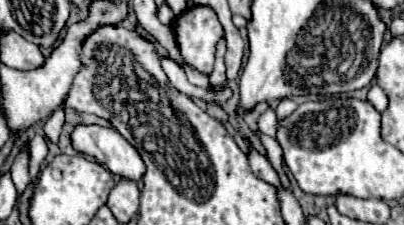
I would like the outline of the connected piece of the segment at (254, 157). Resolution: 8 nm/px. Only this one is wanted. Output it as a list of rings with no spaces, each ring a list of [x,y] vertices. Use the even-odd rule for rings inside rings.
[[[249,147],[249,167],[251,167],[251,171],[257,175],[257,177],[261,177],[261,179],[265,179],[267,183],[273,183],[273,185],[281,185],[279,183],[279,177],[277,177],[277,173],[275,173],[275,169],[271,167],[271,163],[269,163],[269,159],[265,157],[265,155],[261,155],[255,147]]]

